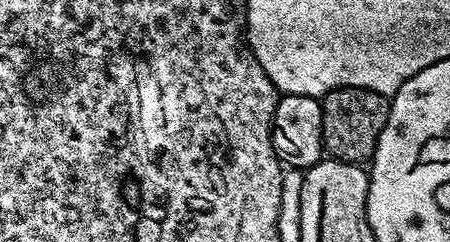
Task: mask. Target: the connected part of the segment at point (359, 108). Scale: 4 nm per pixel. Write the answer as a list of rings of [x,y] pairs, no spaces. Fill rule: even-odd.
[[[340,87],[337,91],[323,96],[320,108],[325,152],[331,158],[341,159],[343,163],[367,164],[388,120],[389,102],[387,95],[357,87]]]

